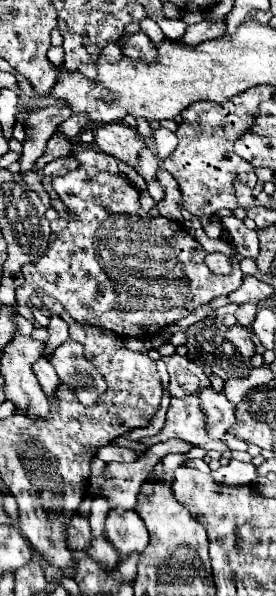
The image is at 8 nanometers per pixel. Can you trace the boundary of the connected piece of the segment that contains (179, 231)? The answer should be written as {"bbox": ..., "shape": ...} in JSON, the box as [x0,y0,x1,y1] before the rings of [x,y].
{"bbox":[18,144,258,338],"shape":[[[76,144],[74,158],[80,160],[78,170],[70,170],[66,176],[54,178],[52,186],[60,194],[60,200],[66,208],[76,216],[68,222],[66,230],[58,234],[50,234],[48,252],[32,264],[24,264],[24,284],[18,288],[18,312],[32,322],[32,312],[26,306],[26,300],[36,294],[48,294],[56,298],[78,324],[98,326],[104,330],[112,330],[118,336],[132,338],[150,338],[158,334],[164,326],[174,324],[176,320],[188,316],[202,304],[208,304],[216,296],[228,296],[242,284],[242,272],[238,262],[244,258],[256,260],[258,256],[258,234],[248,230],[242,220],[236,216],[224,218],[224,228],[228,230],[228,242],[234,248],[234,256],[230,256],[232,272],[228,276],[214,274],[206,264],[206,250],[200,242],[190,236],[182,224],[172,222],[164,216],[150,216],[140,206],[138,190],[128,182],[128,178],[118,170],[118,160],[110,154],[100,154],[88,148],[86,144]]]}

